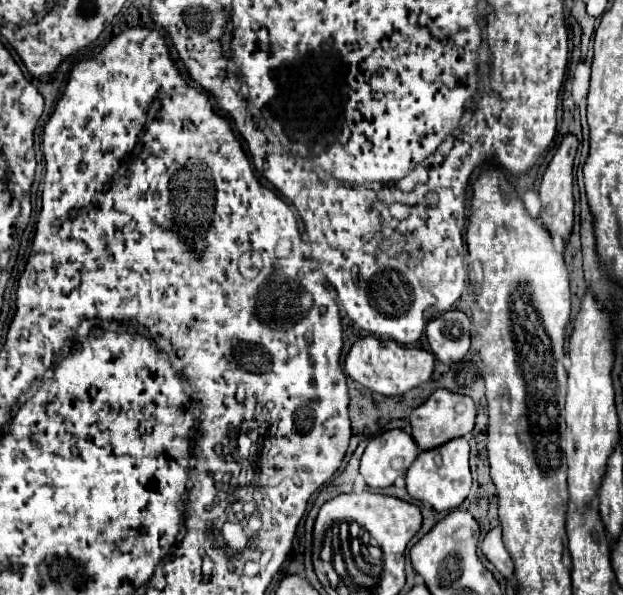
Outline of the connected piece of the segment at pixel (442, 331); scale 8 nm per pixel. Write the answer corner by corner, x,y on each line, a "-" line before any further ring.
449,310
427,324
427,340
439,362
459,362
471,346
471,320
461,310

